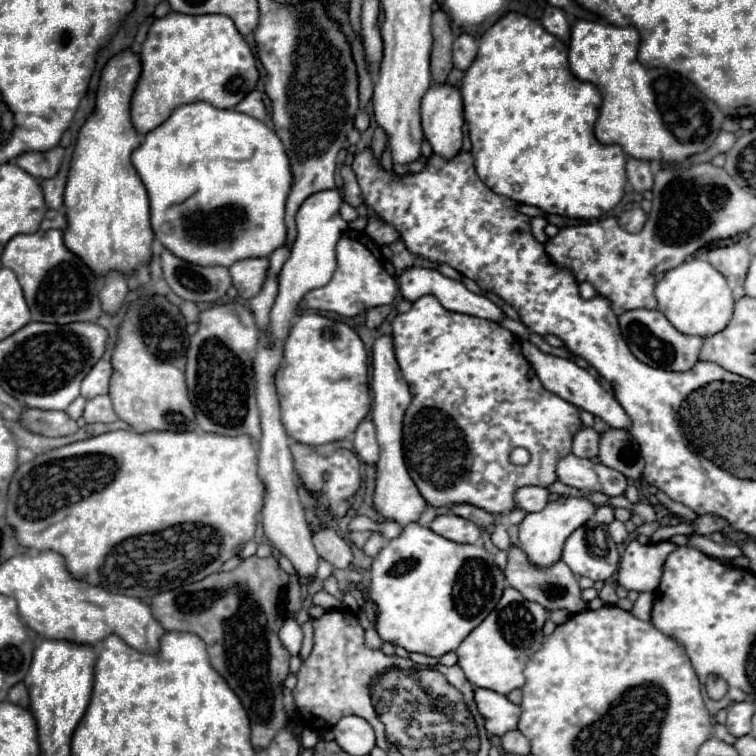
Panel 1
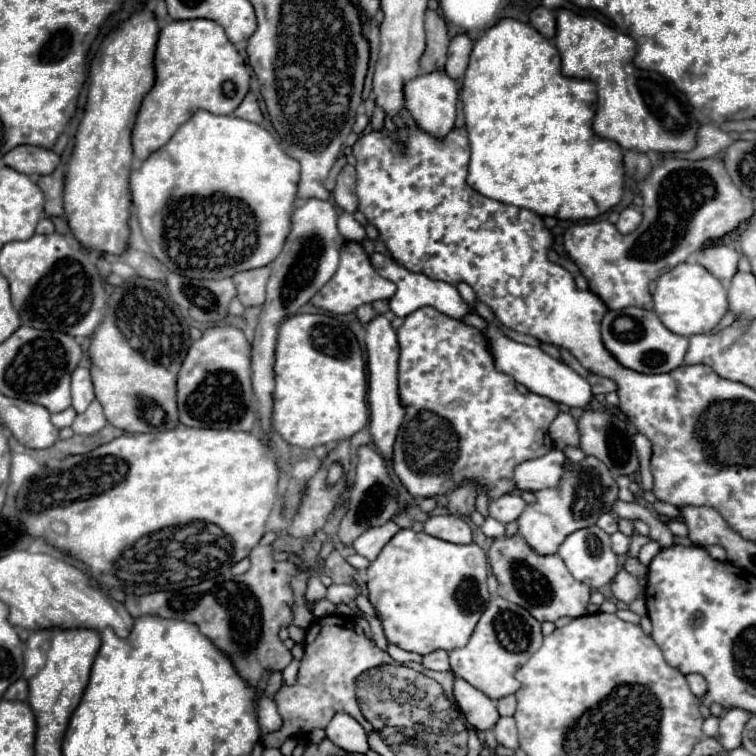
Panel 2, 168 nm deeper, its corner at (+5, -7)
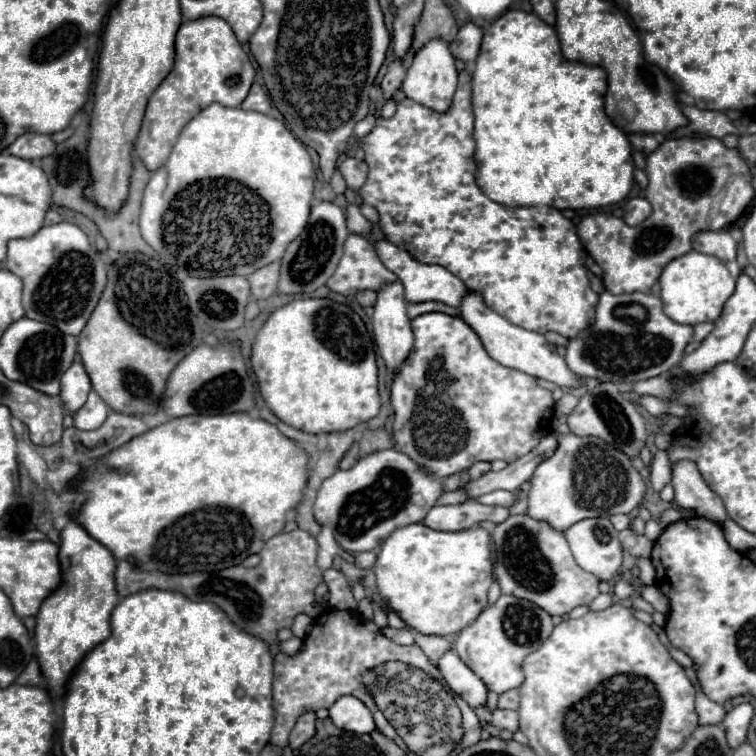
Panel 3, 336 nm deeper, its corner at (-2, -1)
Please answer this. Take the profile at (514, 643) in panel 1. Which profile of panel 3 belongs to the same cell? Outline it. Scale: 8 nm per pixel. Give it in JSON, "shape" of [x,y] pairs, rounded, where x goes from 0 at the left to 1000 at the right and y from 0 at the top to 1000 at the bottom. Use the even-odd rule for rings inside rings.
{"shape":[[[665,786],[655,799],[644,802],[634,817],[620,825],[602,847],[602,865],[620,881],[649,915],[665,918],[687,910],[694,899],[689,878],[697,865],[708,862],[731,836],[729,815],[700,794]]]}

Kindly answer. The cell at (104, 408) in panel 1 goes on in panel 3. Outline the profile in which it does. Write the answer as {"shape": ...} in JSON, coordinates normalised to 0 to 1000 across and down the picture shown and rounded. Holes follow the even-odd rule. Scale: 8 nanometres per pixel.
{"shape":[[[118,519],[115,534],[107,542],[102,542],[102,548],[99,548],[99,566],[104,566],[104,569],[126,569],[142,556],[144,545],[147,545],[144,537],[131,526],[131,521]]]}

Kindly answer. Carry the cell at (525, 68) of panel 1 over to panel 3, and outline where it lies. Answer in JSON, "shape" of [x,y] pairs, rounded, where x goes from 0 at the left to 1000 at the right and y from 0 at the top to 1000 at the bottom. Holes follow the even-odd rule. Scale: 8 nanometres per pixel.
{"shape":[[[671,13],[644,37],[623,103],[631,246],[649,265],[668,272],[721,270],[737,278],[779,278],[829,262],[837,243],[835,190],[827,175],[800,153],[798,127],[803,122],[803,98],[795,87],[747,79],[731,34],[702,16]]]}

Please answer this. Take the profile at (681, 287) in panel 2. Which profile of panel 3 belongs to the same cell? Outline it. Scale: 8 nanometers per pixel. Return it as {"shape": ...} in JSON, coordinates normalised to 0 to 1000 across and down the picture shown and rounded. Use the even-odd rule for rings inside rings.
{"shape":[[[914,331],[911,336],[885,347],[872,368],[872,376],[880,415],[885,415],[885,421],[890,421],[893,426],[911,431],[948,423],[956,413],[959,399],[972,386],[972,368],[964,362],[962,352],[954,344],[927,336],[922,331]]]}

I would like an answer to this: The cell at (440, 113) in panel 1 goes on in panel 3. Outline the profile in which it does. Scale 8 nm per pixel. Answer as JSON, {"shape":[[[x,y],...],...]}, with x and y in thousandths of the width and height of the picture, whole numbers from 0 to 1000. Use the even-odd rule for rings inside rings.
{"shape":[[[573,53],[549,71],[546,85],[538,93],[538,101],[533,106],[530,119],[536,122],[538,130],[586,151],[597,143],[599,127],[602,127],[602,119],[604,119],[604,108],[607,108],[607,98],[604,98],[604,90],[602,90],[602,77],[594,69],[594,61],[583,53]]]}

